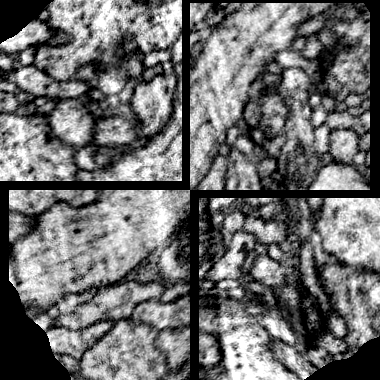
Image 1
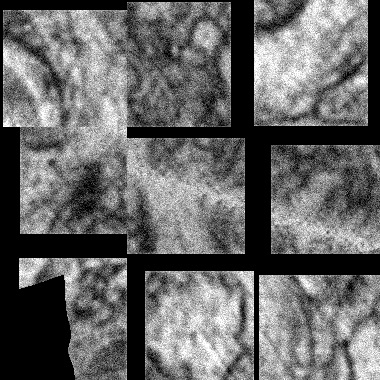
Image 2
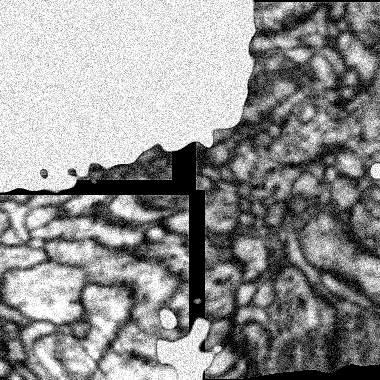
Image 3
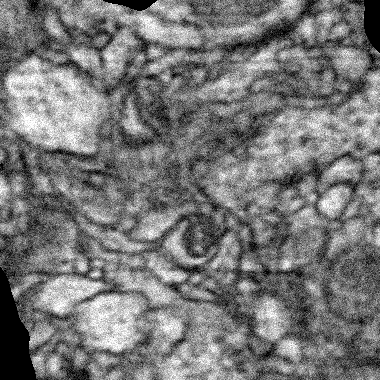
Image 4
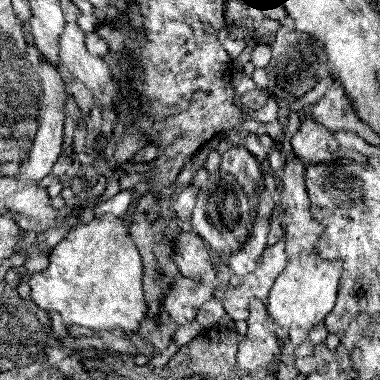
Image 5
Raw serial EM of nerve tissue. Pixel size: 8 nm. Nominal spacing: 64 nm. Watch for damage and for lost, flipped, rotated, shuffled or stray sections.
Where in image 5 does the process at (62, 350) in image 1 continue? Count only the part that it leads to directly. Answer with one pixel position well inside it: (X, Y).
(259, 350)

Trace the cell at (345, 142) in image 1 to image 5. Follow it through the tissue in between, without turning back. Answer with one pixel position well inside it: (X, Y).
(261, 54)

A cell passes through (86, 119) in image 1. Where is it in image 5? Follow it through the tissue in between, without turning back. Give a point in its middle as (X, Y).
(22, 198)

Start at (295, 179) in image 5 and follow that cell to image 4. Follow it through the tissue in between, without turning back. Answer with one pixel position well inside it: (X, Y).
(166, 326)

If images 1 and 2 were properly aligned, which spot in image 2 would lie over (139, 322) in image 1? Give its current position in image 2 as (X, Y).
(354, 331)

